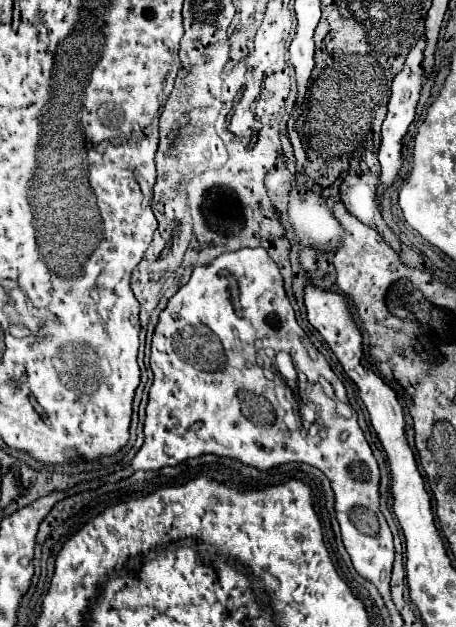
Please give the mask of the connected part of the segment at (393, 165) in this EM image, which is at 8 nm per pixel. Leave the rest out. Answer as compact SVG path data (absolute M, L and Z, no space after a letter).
M421 36L417 40L417 44L411 48L403 70L395 76L393 86L391 86L391 100L389 100L389 112L387 118L383 122L383 130L381 130L381 148L379 148L379 162L381 162L381 184L377 190L377 196L381 196L381 190L389 184L393 184L393 178L397 176L399 168L401 168L401 140L407 134L409 124L415 118L415 108L419 104L419 96L423 90L423 80L425 80L425 70L423 70L423 52L425 52L425 36Z

